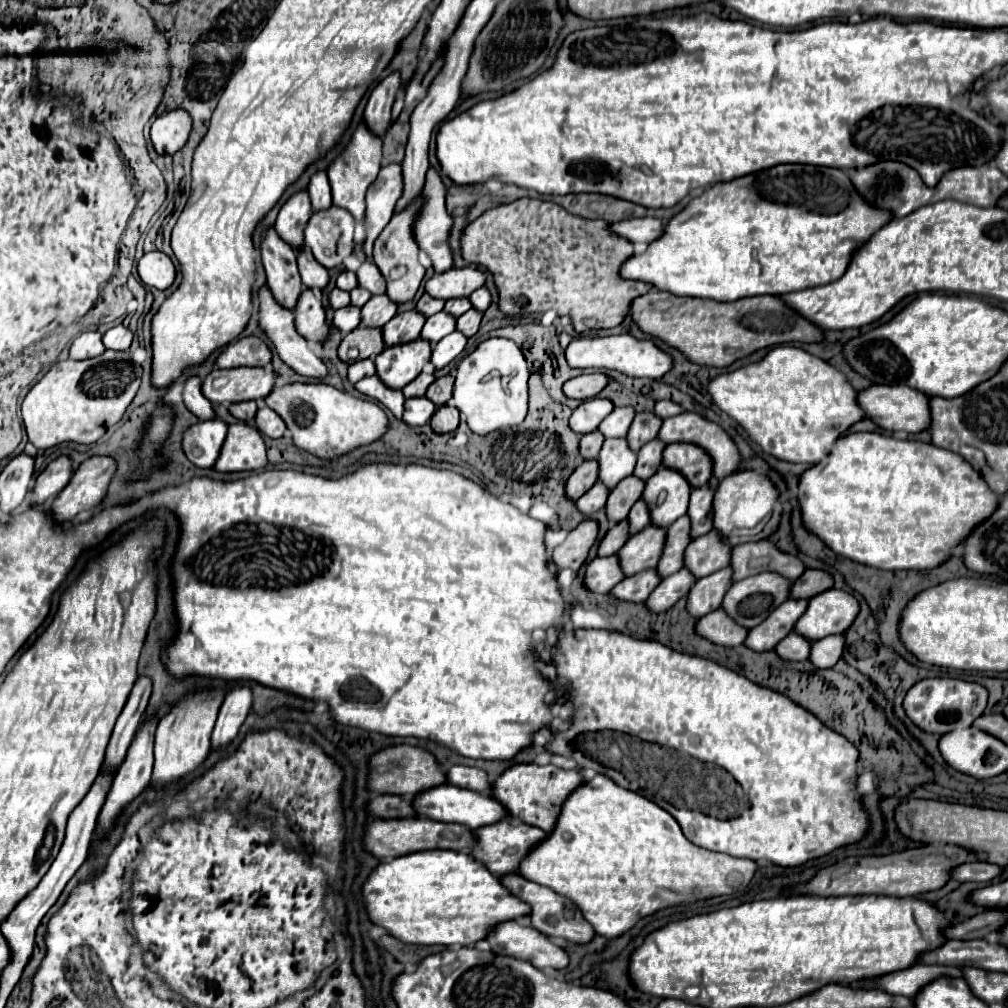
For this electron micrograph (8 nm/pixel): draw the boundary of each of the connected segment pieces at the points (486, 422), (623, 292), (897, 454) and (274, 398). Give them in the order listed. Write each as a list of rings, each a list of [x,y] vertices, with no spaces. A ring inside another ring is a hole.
[[[488,338],[472,354],[468,354],[458,370],[452,404],[464,414],[472,432],[484,436],[502,426],[518,426],[528,412],[528,364],[522,350],[508,338]]]
[[[522,198],[484,212],[466,226],[462,256],[494,274],[504,314],[520,314],[524,308],[530,314],[556,310],[558,316],[572,316],[576,332],[622,324],[632,300],[652,290],[648,282],[620,276],[620,266],[634,256],[630,240],[614,234],[608,222],[574,218],[544,200]]]
[[[858,432],[858,434],[848,434],[842,436],[836,444],[834,450],[830,452],[830,456],[826,456],[820,464],[816,464],[814,468],[806,470],[800,476],[800,484],[798,484],[798,498],[802,504],[802,520],[804,526],[816,534],[818,538],[822,538],[836,554],[846,556],[854,562],[866,564],[866,566],[874,566],[880,570],[932,570],[942,566],[954,552],[954,548],[962,546],[966,542],[966,536],[986,518],[990,518],[996,508],[1000,498],[988,488],[988,484],[982,480],[982,476],[958,454],[938,448],[934,444],[926,444],[926,442],[914,442],[914,440],[898,440],[898,438],[890,438],[878,432]]]
[[[324,382],[316,384],[288,384],[274,388],[264,400],[288,426],[294,444],[322,460],[340,458],[358,446],[368,446],[388,432],[388,416],[384,410],[368,400],[360,400],[348,392],[336,390]]]

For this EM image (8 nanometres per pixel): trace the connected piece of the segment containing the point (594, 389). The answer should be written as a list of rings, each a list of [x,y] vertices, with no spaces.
[[[596,372],[596,374],[572,378],[570,382],[566,382],[564,392],[570,398],[594,398],[606,388],[606,384],[610,384],[610,378],[606,374]]]

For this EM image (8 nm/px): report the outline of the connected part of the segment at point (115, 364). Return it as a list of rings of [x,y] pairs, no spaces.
[[[106,350],[98,358],[88,358],[88,360],[80,360],[80,362],[68,358],[64,362],[56,362],[44,374],[44,378],[32,386],[32,390],[24,398],[22,418],[24,418],[26,432],[28,432],[28,440],[40,450],[52,448],[52,446],[62,444],[62,442],[76,442],[76,444],[96,442],[98,438],[104,436],[108,426],[114,426],[116,422],[120,422],[122,414],[126,412],[126,408],[130,406],[132,398],[138,392],[140,376],[142,376],[142,368],[136,366],[128,358],[128,352]]]

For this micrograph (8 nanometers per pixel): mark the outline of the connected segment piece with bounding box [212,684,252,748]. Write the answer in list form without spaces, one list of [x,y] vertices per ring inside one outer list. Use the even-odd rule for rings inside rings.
[[[242,684],[242,686],[236,686],[228,692],[228,696],[220,708],[214,732],[212,732],[212,748],[230,744],[236,738],[238,728],[242,726],[242,722],[248,716],[250,706],[252,706],[250,686]]]

